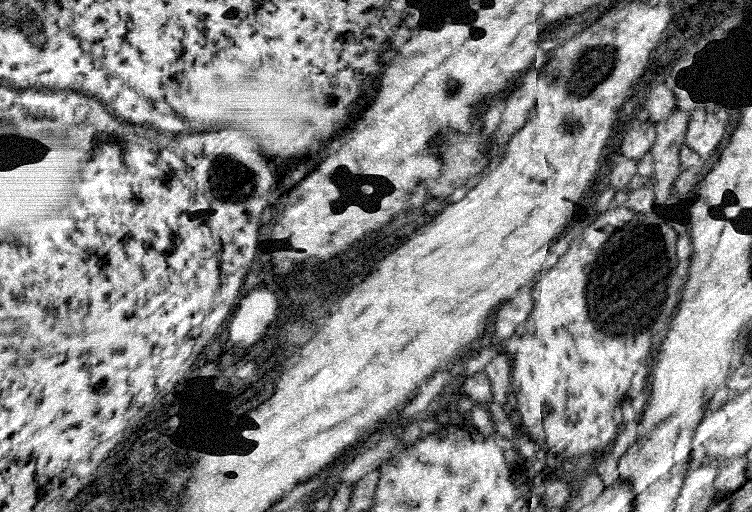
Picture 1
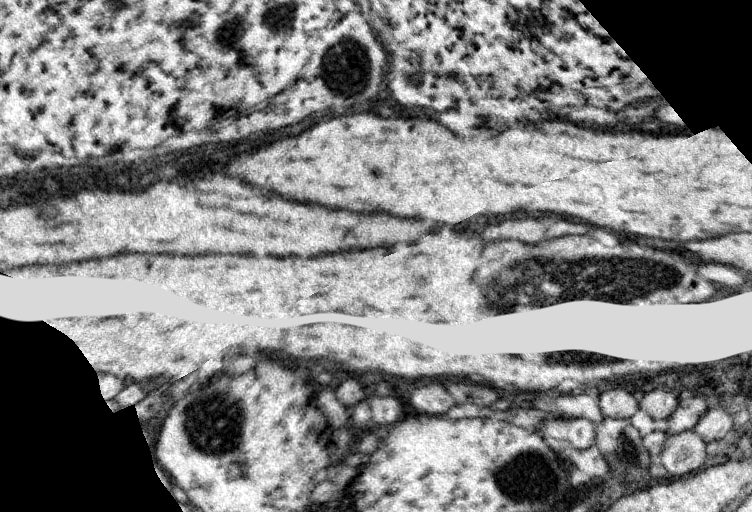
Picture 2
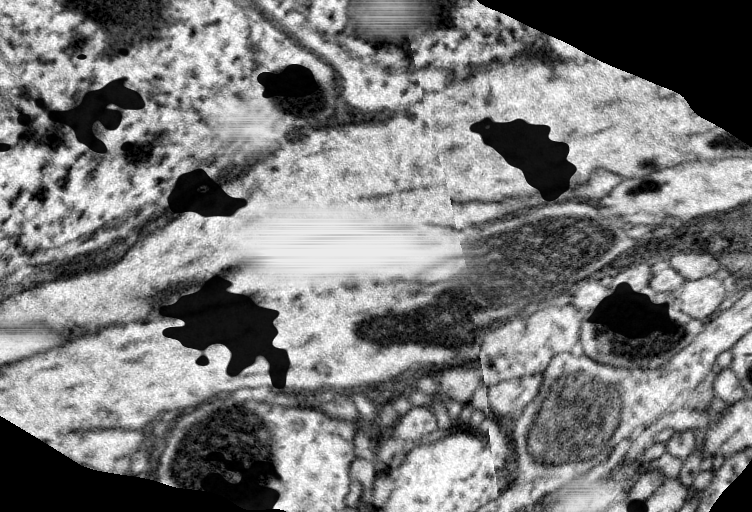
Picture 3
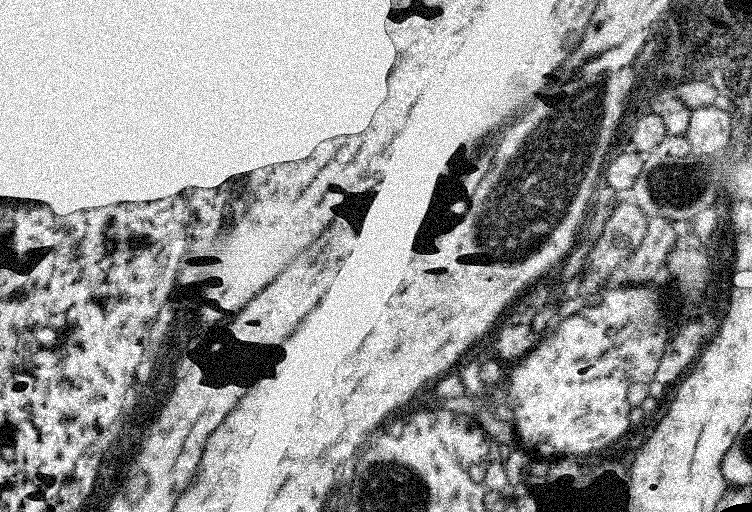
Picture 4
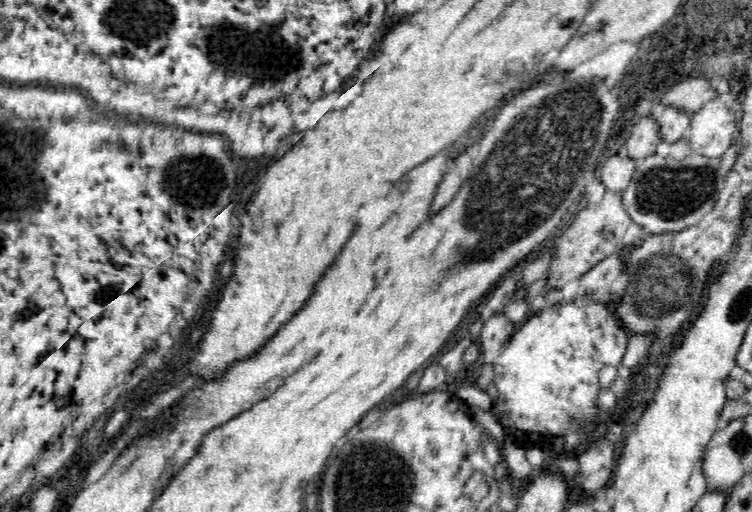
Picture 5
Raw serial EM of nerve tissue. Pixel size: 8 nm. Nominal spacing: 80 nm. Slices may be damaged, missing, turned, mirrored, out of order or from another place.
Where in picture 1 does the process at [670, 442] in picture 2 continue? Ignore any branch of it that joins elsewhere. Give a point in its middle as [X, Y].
[704, 130]

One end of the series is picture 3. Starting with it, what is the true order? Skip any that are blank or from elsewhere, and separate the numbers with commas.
3, 5, 4, 2, 1

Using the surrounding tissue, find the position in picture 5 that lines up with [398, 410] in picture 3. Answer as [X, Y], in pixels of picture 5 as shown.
[468, 343]

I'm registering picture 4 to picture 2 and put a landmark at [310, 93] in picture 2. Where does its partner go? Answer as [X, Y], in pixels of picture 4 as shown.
[213, 202]

